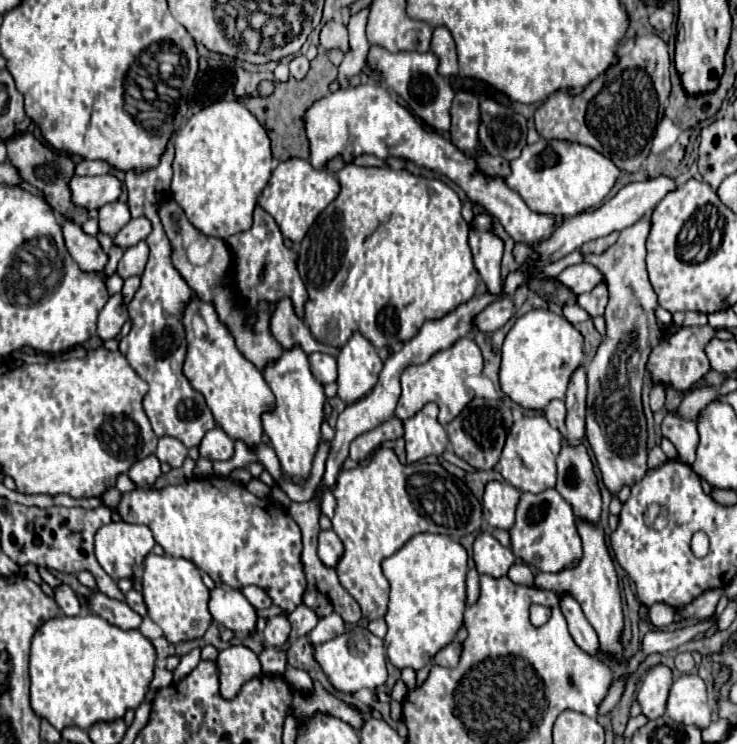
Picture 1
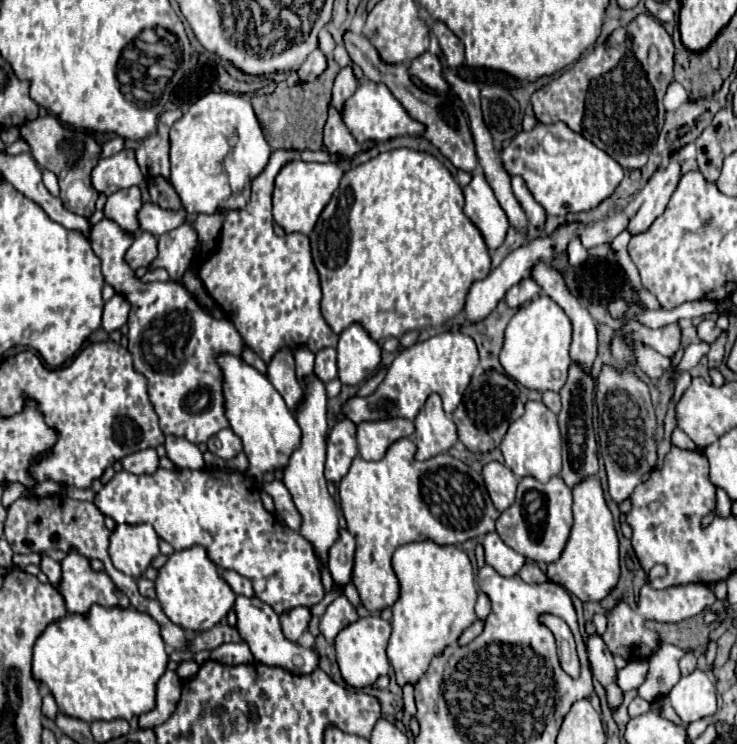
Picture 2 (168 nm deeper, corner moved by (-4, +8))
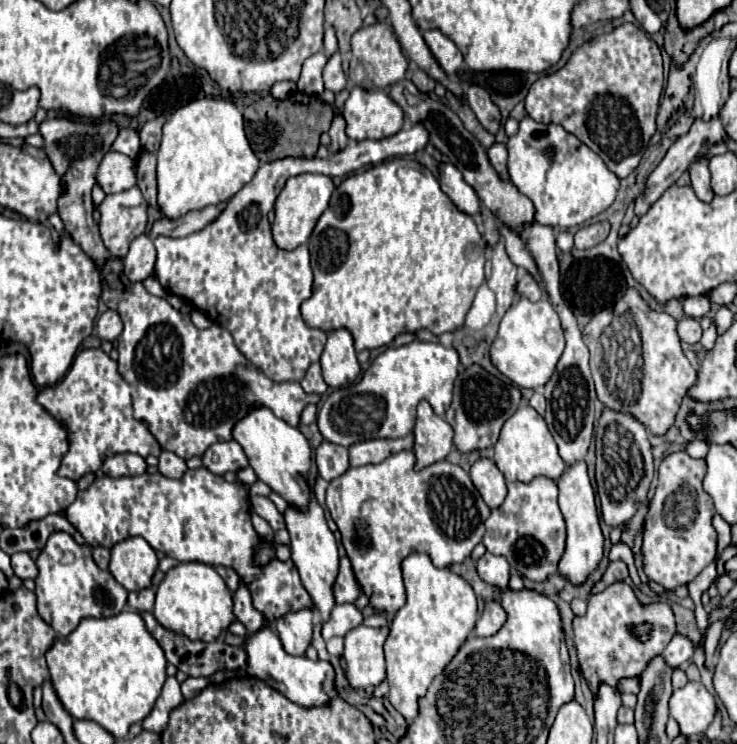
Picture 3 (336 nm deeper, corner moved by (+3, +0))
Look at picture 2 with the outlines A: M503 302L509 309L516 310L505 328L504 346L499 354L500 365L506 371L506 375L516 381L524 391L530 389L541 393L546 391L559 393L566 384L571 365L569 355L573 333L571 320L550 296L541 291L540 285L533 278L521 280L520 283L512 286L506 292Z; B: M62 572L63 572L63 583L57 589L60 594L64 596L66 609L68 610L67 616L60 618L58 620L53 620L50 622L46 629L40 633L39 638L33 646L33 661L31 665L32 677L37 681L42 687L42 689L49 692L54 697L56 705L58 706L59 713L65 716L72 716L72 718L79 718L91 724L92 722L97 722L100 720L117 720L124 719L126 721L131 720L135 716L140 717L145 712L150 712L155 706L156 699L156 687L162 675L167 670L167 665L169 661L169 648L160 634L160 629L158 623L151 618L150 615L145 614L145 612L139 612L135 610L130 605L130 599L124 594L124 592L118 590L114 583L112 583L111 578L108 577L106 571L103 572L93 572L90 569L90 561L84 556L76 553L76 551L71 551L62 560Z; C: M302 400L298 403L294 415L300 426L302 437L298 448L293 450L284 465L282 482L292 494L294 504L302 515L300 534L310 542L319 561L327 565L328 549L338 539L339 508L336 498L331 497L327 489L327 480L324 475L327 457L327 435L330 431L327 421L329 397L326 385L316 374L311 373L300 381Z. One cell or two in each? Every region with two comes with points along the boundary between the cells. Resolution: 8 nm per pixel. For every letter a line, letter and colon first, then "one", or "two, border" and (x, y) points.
A: two, border (542, 292), (525, 304), (522, 304), (516, 310)
B: two, border (131, 607), (107, 608), (94, 603), (83, 613), (68, 613)
C: one

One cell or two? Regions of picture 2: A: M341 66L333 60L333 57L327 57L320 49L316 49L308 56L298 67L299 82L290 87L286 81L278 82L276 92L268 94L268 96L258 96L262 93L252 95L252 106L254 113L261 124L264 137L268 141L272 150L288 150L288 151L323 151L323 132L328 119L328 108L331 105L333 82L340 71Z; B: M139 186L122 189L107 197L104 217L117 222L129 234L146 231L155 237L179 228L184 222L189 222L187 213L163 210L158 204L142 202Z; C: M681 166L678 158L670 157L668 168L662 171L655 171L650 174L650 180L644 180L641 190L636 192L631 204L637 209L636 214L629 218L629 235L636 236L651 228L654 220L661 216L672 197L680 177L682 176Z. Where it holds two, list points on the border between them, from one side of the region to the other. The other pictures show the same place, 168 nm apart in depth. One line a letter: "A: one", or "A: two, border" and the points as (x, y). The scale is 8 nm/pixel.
A: two, border (327, 57), (326, 66), (312, 81), (299, 81)
B: two, border (143, 203), (136, 212), (139, 230)
C: one

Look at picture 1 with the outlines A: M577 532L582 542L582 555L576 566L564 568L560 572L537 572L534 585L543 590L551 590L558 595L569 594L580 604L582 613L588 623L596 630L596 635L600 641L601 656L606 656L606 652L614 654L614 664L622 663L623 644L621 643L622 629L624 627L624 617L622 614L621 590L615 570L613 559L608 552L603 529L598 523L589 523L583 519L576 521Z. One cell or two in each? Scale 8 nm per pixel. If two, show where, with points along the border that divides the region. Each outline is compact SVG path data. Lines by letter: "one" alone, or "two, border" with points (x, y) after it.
A: one

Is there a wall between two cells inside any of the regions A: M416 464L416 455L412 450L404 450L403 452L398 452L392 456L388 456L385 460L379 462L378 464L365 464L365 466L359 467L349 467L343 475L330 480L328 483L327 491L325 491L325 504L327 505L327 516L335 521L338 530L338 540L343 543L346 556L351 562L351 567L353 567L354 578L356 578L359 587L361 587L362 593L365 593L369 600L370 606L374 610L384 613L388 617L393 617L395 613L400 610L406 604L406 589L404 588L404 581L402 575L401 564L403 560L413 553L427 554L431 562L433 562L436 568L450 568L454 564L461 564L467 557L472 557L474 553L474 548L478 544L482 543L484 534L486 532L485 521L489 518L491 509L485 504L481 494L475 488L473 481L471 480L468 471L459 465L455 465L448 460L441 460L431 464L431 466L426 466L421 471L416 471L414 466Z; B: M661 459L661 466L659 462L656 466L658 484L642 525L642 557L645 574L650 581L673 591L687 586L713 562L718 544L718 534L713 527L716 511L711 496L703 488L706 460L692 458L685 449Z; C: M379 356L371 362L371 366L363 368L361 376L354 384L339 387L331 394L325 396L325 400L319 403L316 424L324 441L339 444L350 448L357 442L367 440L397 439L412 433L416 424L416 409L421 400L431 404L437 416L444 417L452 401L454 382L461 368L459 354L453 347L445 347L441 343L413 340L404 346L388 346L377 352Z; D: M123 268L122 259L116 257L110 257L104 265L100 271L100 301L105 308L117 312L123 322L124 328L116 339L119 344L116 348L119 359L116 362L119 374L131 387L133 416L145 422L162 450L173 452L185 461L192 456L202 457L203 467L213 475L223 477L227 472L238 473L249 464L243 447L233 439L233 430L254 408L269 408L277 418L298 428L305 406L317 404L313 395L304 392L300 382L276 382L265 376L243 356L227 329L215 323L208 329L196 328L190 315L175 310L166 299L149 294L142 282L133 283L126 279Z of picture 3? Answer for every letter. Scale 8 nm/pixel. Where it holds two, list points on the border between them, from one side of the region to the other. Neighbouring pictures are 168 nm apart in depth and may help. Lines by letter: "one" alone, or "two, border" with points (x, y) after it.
A: one
B: one
C: one
D: two, border (232, 439), (216, 441), (202, 456)

